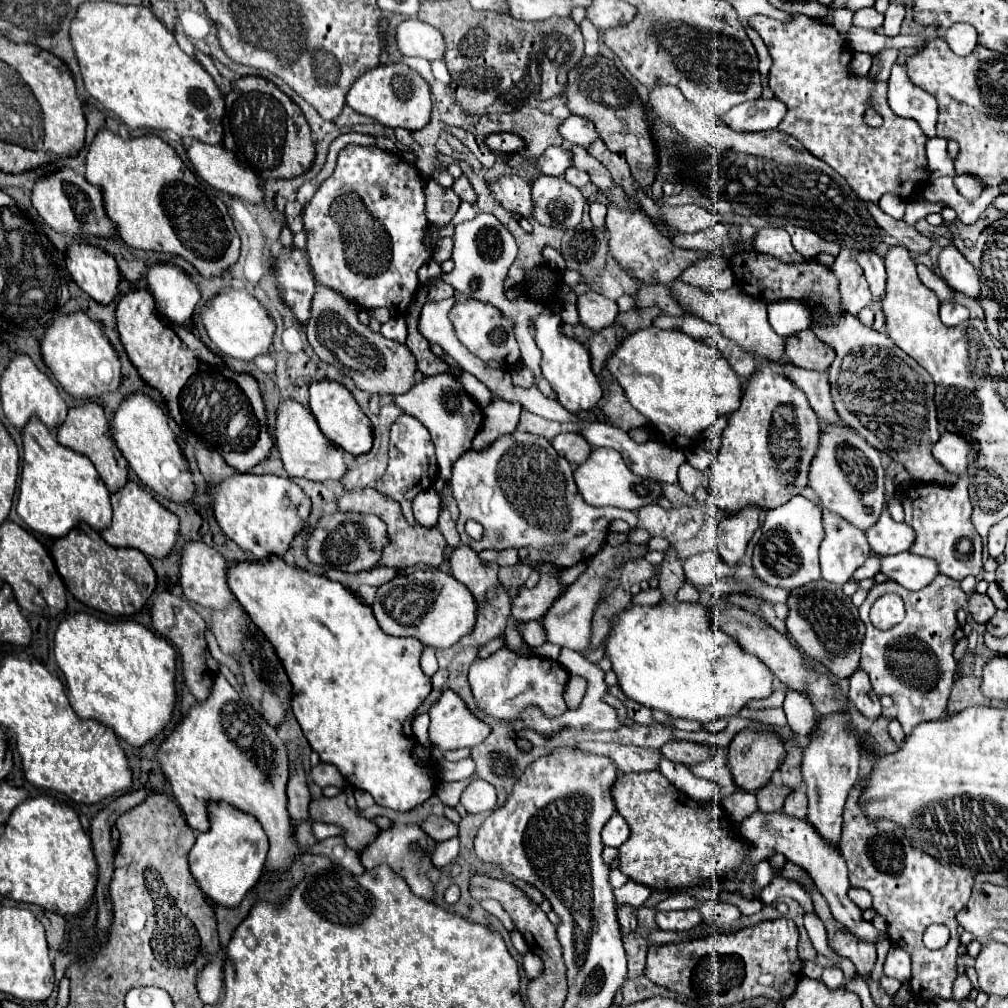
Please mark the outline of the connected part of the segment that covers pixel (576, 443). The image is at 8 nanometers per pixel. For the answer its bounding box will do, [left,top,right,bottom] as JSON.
[552,433,592,465]

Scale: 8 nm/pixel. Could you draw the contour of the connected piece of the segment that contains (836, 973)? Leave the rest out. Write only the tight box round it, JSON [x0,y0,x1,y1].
[822,967,844,991]

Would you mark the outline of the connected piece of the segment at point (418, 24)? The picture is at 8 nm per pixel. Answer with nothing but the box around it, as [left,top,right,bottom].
[396,17,444,61]

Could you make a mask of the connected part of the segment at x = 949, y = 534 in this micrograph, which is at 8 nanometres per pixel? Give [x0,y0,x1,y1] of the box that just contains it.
[898,477,984,581]

